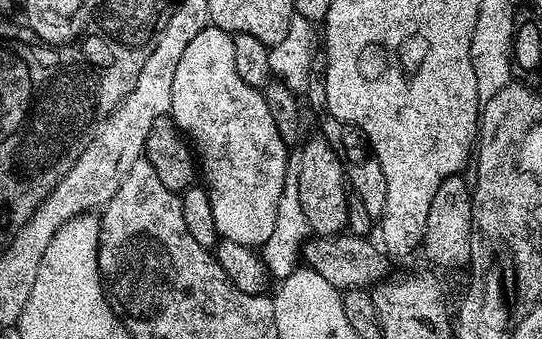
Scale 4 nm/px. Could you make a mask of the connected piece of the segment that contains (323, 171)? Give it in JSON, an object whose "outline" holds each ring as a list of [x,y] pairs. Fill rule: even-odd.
{"outline":[[[312,134],[312,139],[304,138],[299,151],[299,172],[293,175],[297,185],[297,193],[301,193],[301,209],[305,213],[305,221],[309,221],[312,232],[316,236],[337,235],[347,231],[347,201],[349,198],[349,175],[345,170],[345,165],[333,153],[333,148],[329,146],[329,141],[325,141],[322,135]]]}

